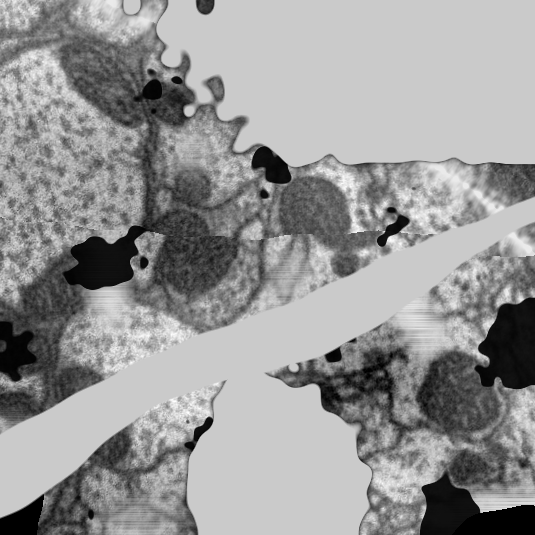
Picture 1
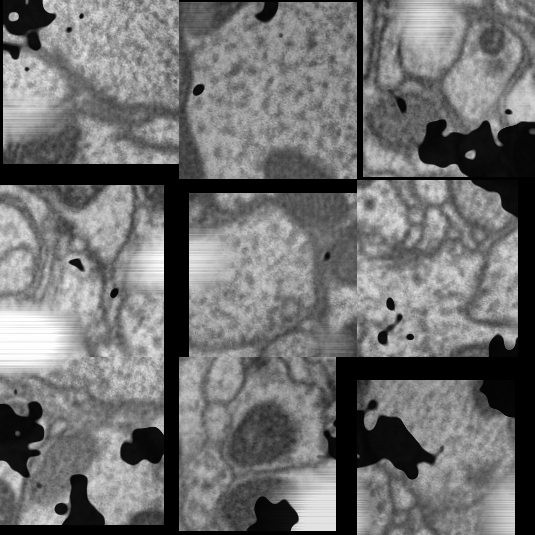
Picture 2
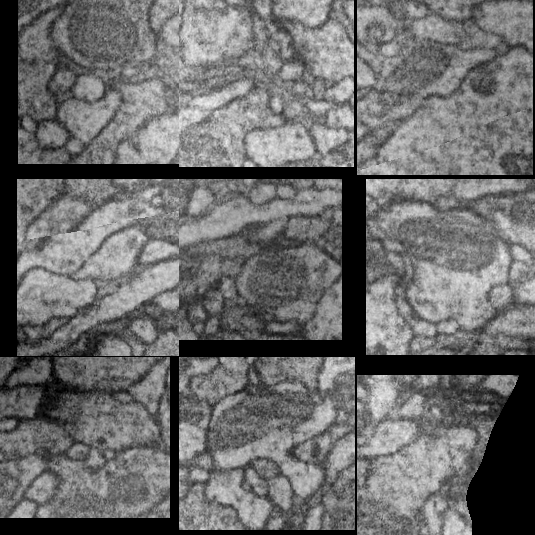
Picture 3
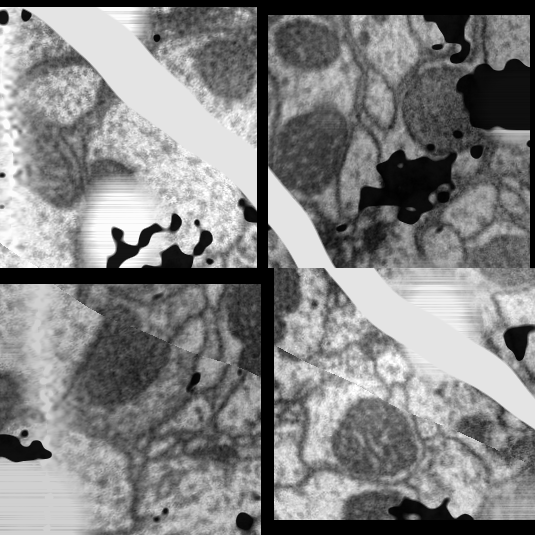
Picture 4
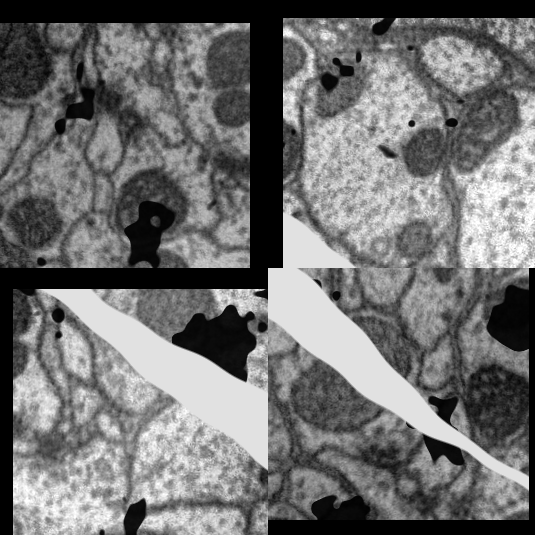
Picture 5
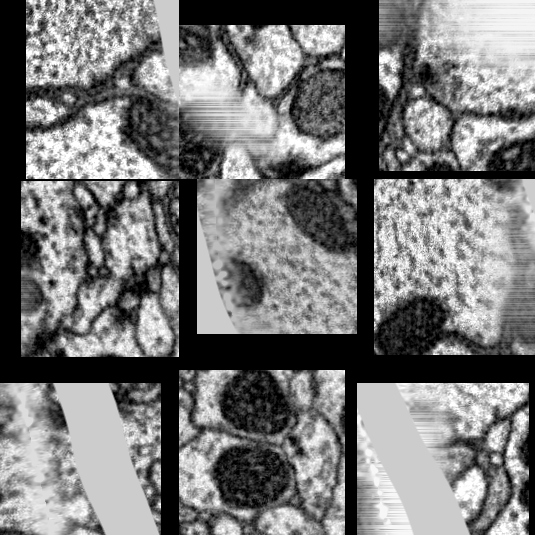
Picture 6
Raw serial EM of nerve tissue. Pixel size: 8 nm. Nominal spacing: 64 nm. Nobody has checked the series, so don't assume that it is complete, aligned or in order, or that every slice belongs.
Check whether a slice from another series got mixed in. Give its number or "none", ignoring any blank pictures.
3

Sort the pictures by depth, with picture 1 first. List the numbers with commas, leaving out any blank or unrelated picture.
1, 4, 5, 6, 2

